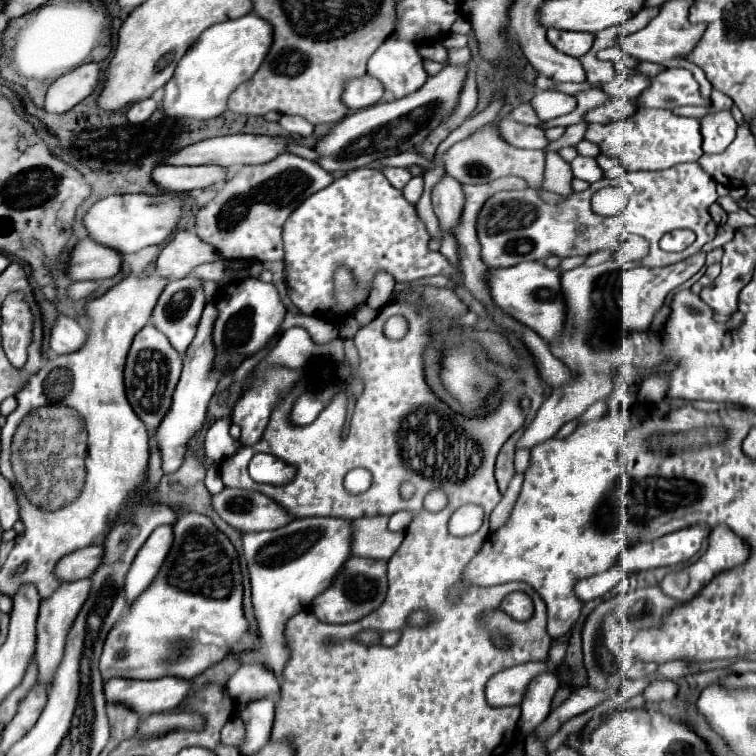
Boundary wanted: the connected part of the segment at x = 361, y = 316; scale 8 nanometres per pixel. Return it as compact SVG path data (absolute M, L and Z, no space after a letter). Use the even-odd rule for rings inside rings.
M365 305L355 314L355 318L363 327L373 321L377 314L378 310L372 309L368 305Z

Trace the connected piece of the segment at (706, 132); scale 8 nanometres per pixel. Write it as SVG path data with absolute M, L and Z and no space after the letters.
M729 112L711 114L699 122L701 122L705 154L723 152L737 136L737 124L733 116L729 116Z

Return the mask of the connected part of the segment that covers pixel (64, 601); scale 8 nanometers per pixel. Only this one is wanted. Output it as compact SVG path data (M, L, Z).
M91 580L63 582L59 586L59 590L51 598L41 602L39 620L37 620L37 652L35 652L35 660L37 660L37 668L39 668L37 682L45 684L47 688L51 686L55 670L61 664L61 658L63 658L63 652L65 652L65 638L69 634L69 628L73 626L77 614L81 612L81 606L89 598L89 590L91 590Z

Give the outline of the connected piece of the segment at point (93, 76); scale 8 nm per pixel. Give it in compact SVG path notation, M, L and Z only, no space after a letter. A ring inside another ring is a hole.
M97 62L81 64L79 68L63 74L57 78L47 96L45 96L45 110L47 112L67 112L87 96L95 92L95 88L101 82L101 66Z

